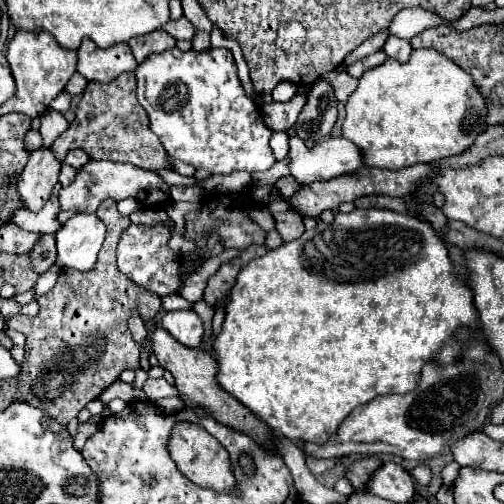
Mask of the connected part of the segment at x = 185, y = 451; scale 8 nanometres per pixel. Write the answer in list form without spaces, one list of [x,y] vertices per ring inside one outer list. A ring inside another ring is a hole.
[[[179,423],[173,429],[173,435],[169,439],[169,451],[171,451],[173,461],[177,463],[177,467],[193,483],[197,483],[201,487],[207,487],[207,489],[213,489],[217,493],[235,494],[237,492],[237,481],[233,477],[233,467],[231,467],[229,453],[203,427],[193,425],[193,423]]]

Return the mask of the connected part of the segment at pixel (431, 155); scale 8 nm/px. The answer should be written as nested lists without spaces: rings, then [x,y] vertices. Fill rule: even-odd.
[[[417,49],[411,53],[407,63],[387,59],[383,65],[369,69],[361,75],[359,87],[349,95],[345,103],[345,121],[341,125],[343,137],[353,141],[367,167],[379,167],[389,171],[399,171],[417,163],[431,163],[443,157],[463,153],[485,127],[485,101],[477,93],[473,79],[457,67],[445,55],[433,49]]]

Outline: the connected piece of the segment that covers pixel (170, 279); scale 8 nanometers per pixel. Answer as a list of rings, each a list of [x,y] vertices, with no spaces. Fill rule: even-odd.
[[[129,225],[125,233],[121,235],[121,241],[117,245],[117,267],[121,273],[125,273],[133,283],[139,287],[165,297],[173,295],[181,287],[181,261],[178,255],[169,249],[169,239],[173,231],[169,225]]]

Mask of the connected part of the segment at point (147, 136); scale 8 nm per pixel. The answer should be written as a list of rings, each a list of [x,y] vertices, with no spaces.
[[[121,73],[117,79],[105,85],[89,83],[79,103],[75,121],[49,145],[57,161],[61,163],[67,151],[77,147],[89,153],[91,159],[111,159],[119,163],[131,163],[141,169],[169,167],[165,163],[167,151],[163,149],[159,137],[149,129],[149,117],[135,97],[135,85],[135,73]]]

